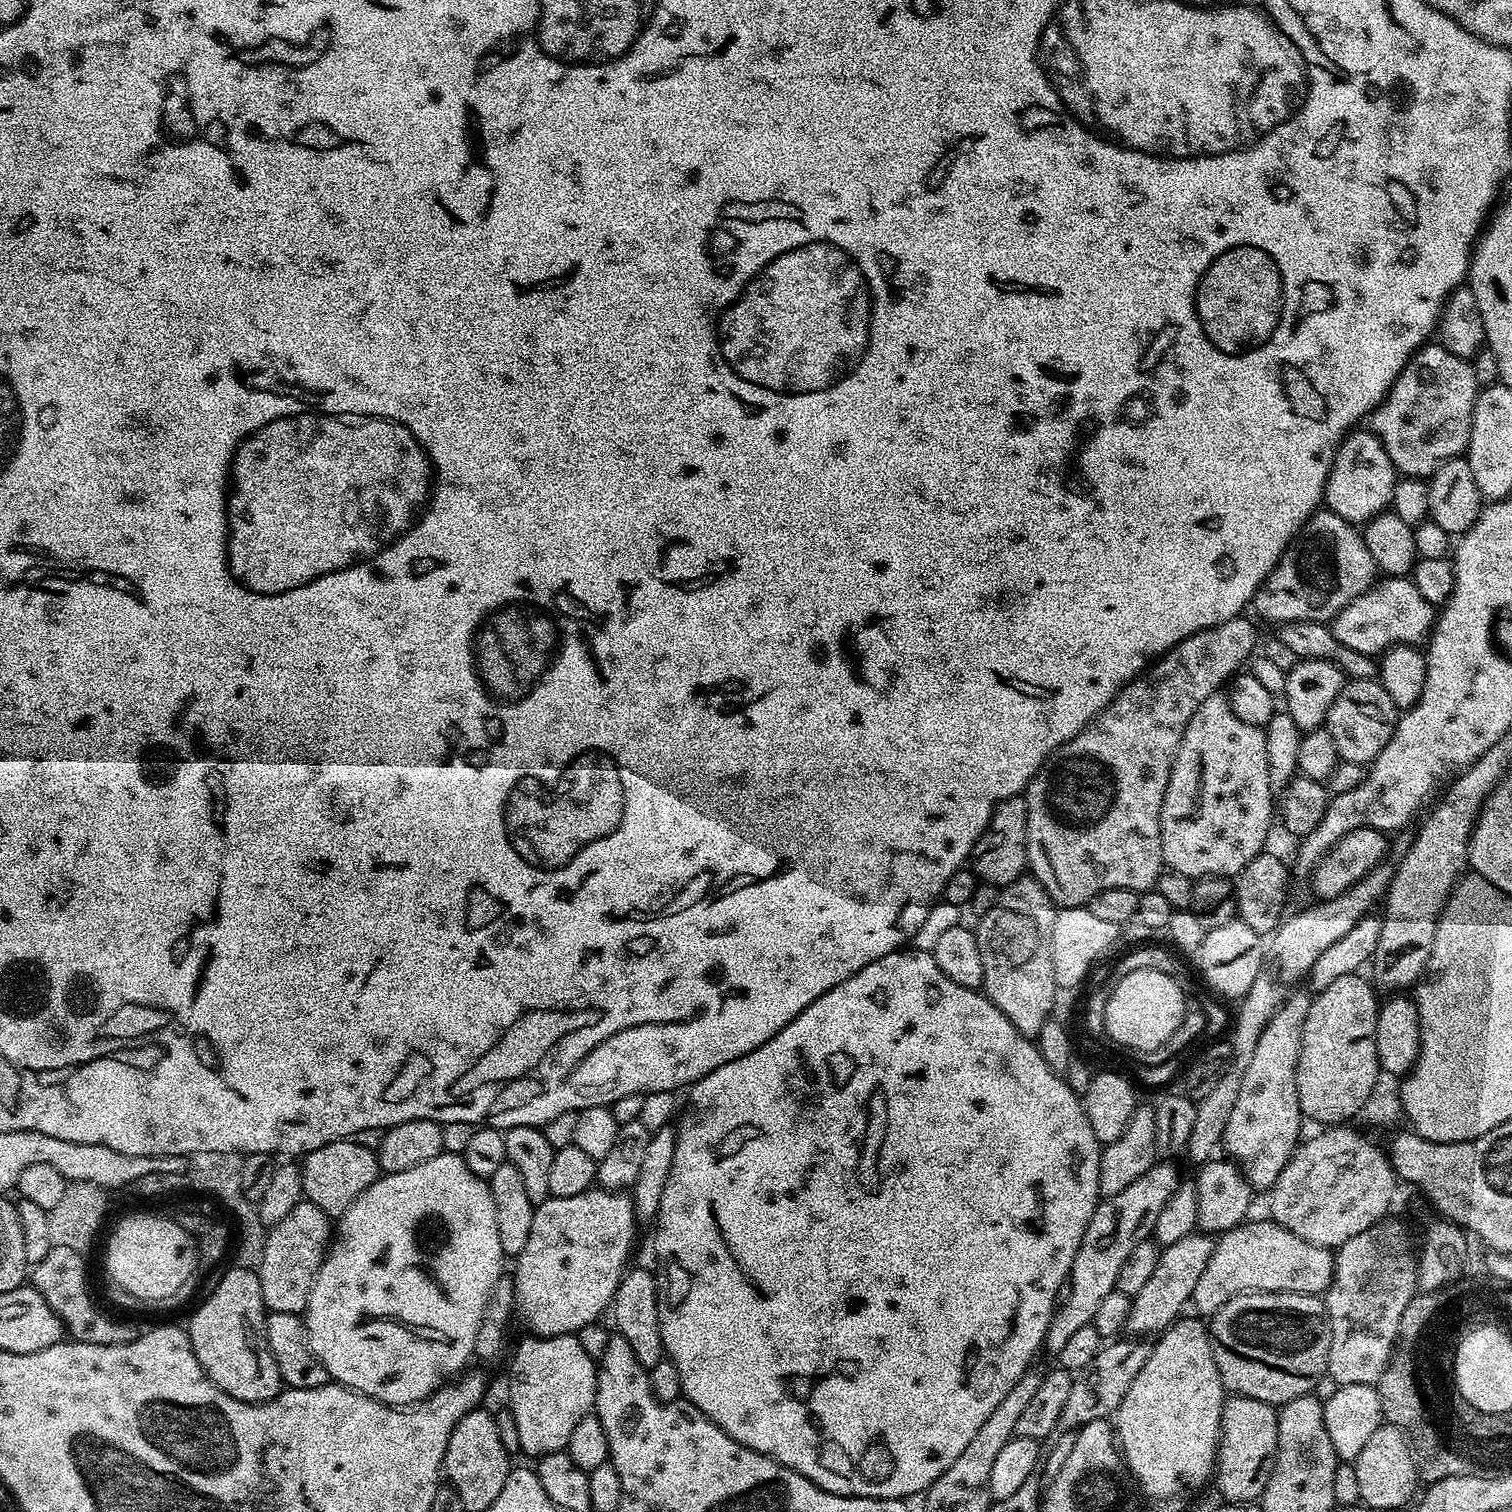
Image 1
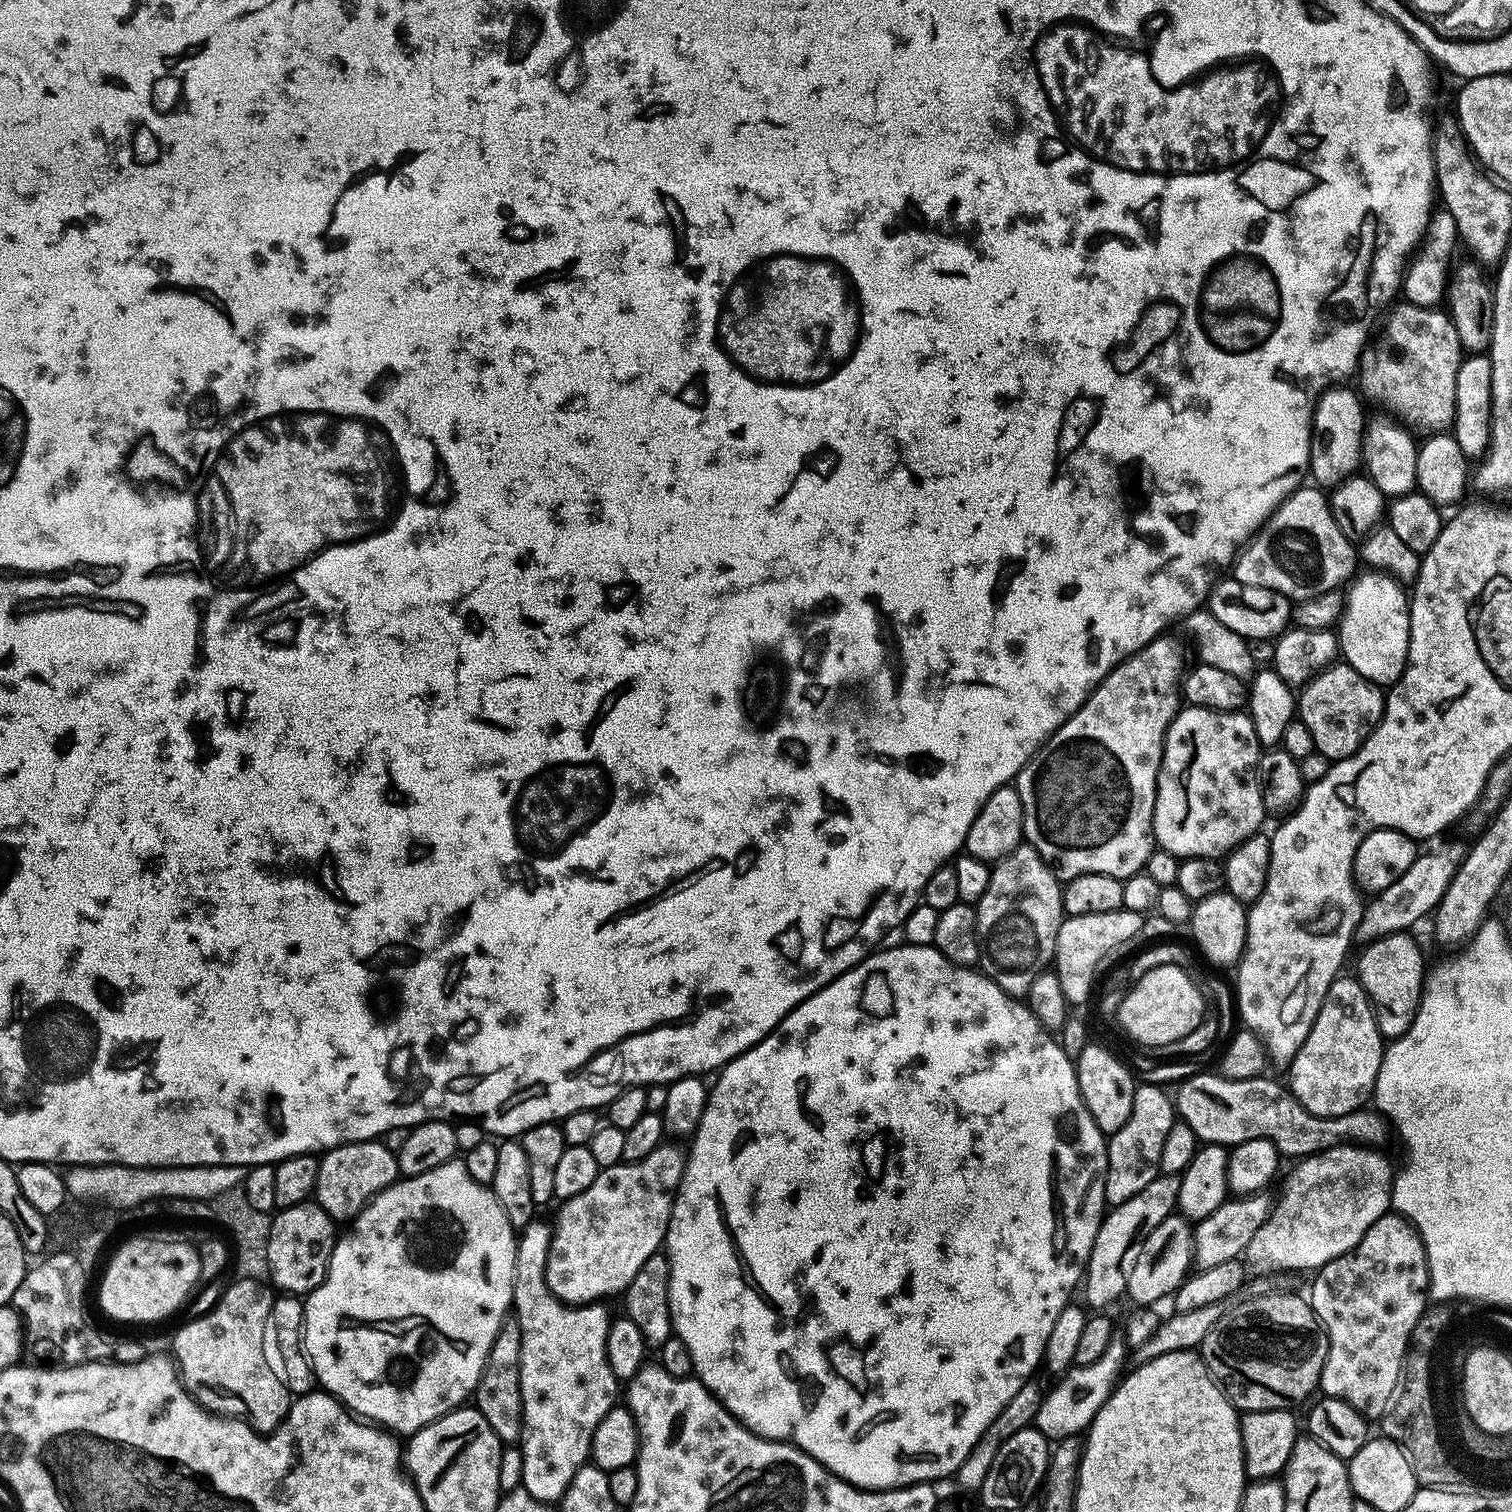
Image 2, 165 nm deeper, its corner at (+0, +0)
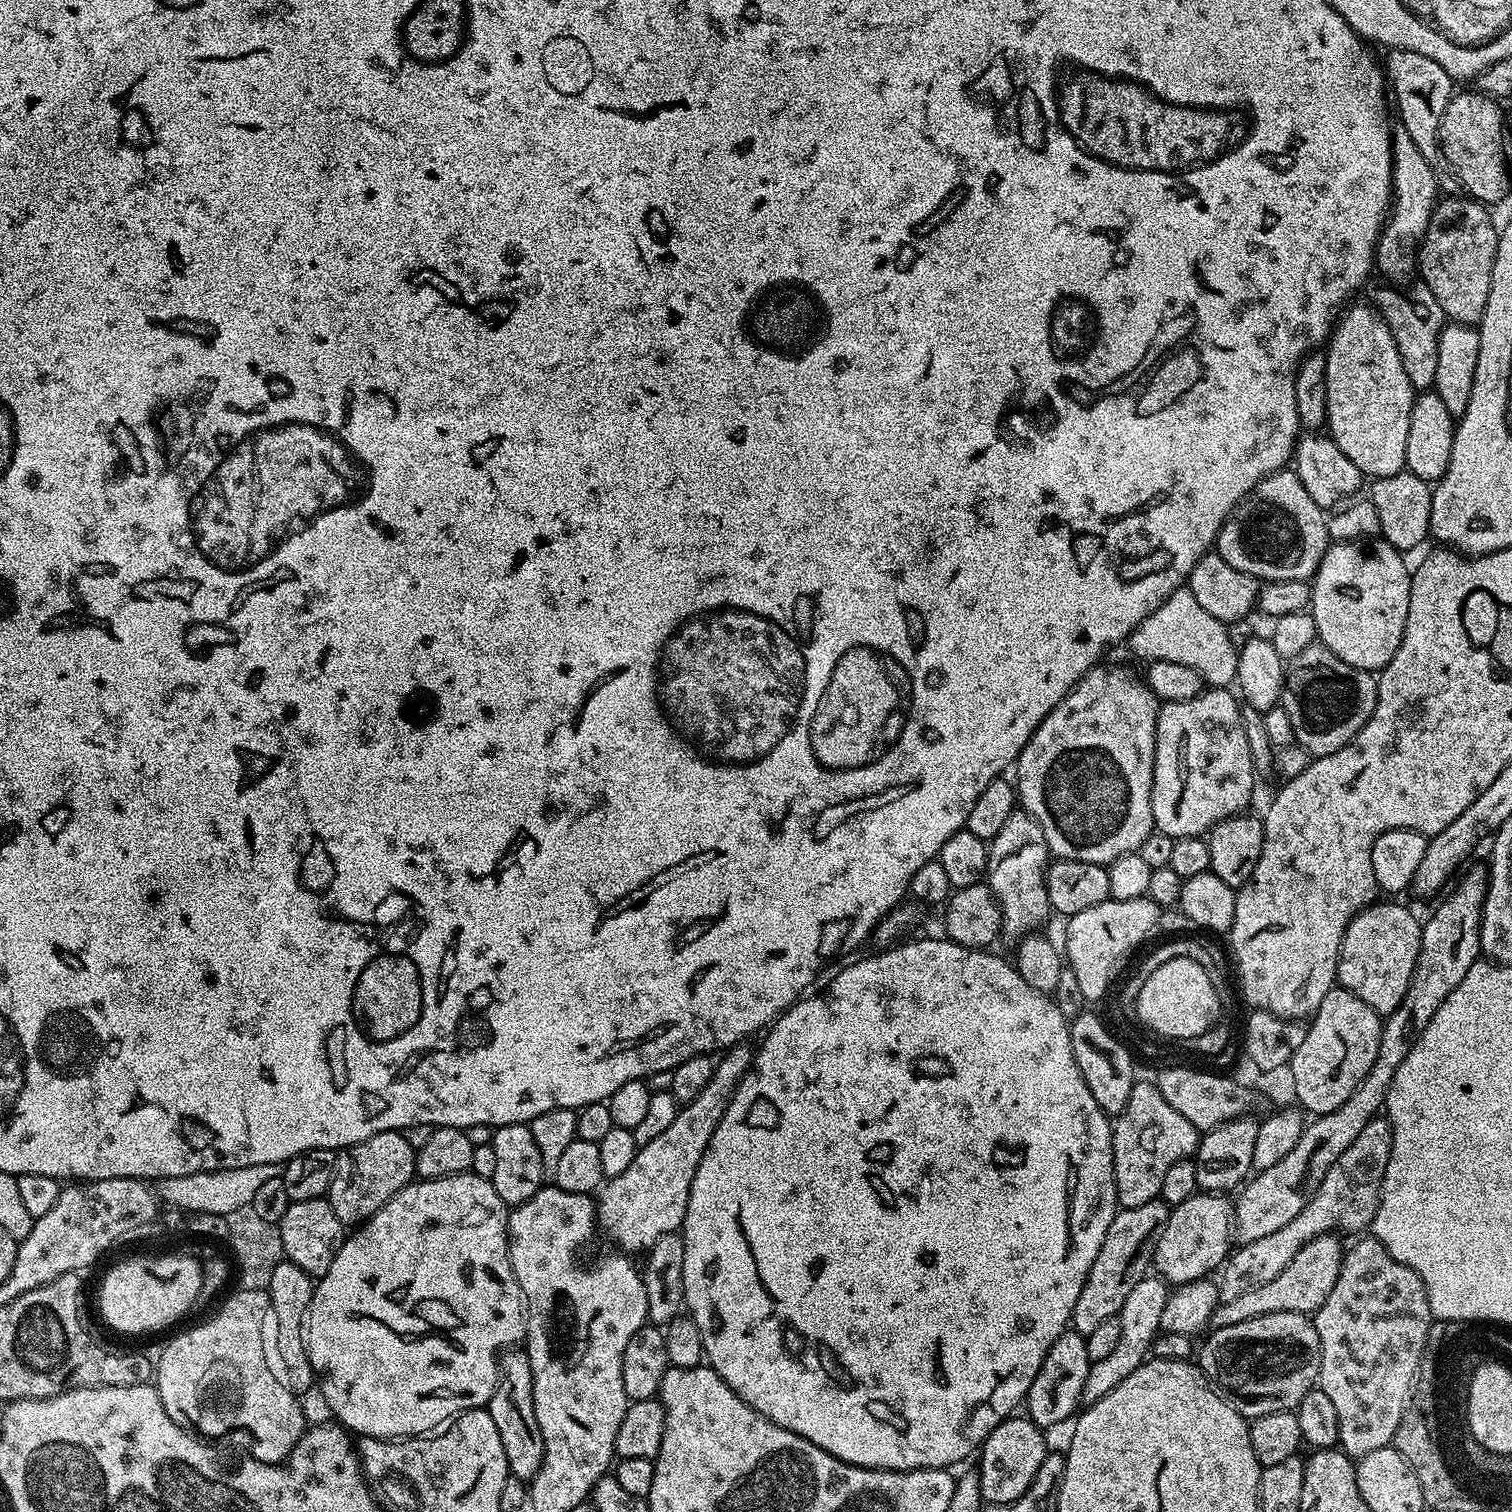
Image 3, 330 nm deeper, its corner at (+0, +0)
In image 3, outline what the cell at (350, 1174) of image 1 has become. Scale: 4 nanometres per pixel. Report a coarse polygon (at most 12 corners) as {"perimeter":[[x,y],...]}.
{"perimeter":[[400,1130],[336,1152],[327,1199],[359,1226],[413,1183]]}

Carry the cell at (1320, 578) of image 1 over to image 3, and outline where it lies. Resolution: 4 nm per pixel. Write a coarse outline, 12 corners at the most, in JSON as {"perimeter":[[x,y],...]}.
{"perimeter":[[1292,470],[1225,518],[1215,551],[1261,582],[1311,581],[1328,516]]}

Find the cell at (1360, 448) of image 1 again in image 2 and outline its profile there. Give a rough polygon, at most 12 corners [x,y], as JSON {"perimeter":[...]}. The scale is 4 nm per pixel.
{"perimeter":[[1333,386],[1312,417],[1311,479],[1331,490],[1364,459],[1361,397]]}

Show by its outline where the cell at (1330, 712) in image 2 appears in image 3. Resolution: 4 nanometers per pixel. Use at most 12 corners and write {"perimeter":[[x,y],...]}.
{"perimeter":[[1319,642],[1284,677],[1282,706],[1312,758],[1374,714],[1377,677]]}

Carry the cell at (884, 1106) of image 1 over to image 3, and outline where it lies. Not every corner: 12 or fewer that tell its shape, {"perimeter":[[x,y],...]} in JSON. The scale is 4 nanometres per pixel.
{"perimeter":[[911,940],[694,1170],[707,1367],[859,1468],[1025,1403],[1118,1211],[1069,1017]]}

